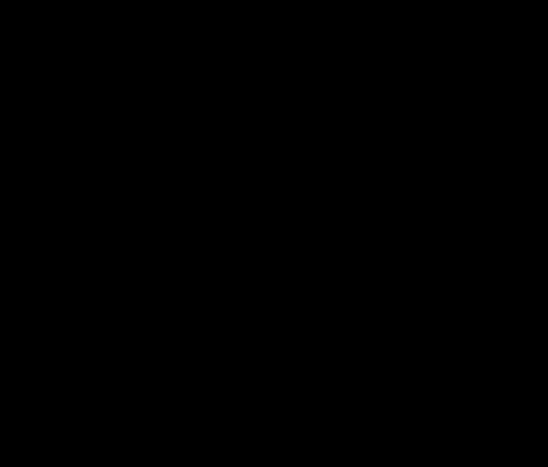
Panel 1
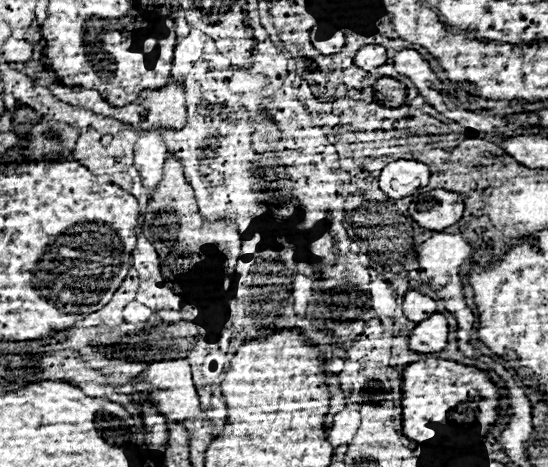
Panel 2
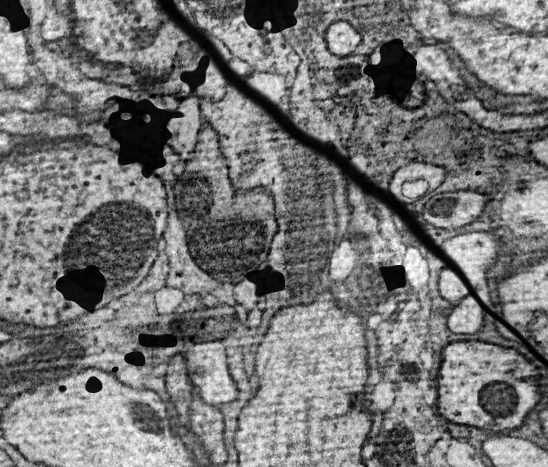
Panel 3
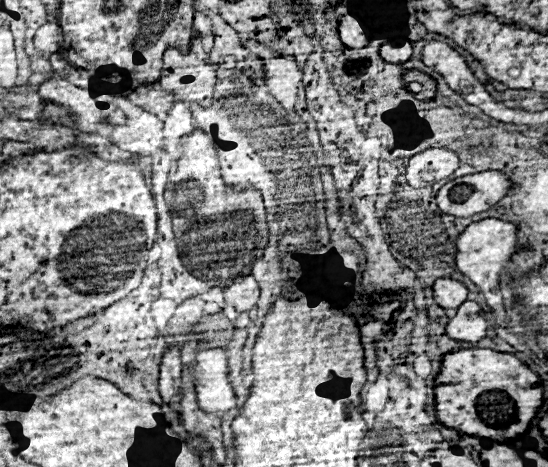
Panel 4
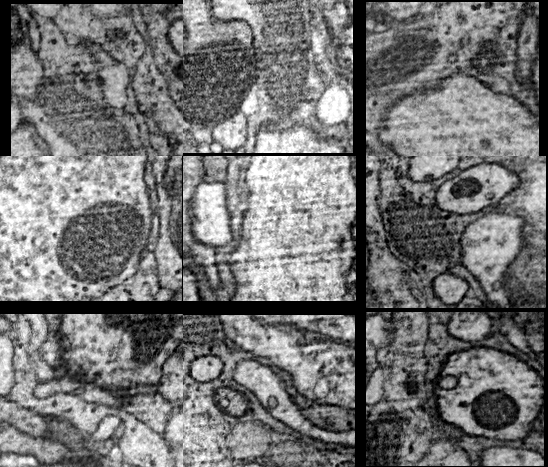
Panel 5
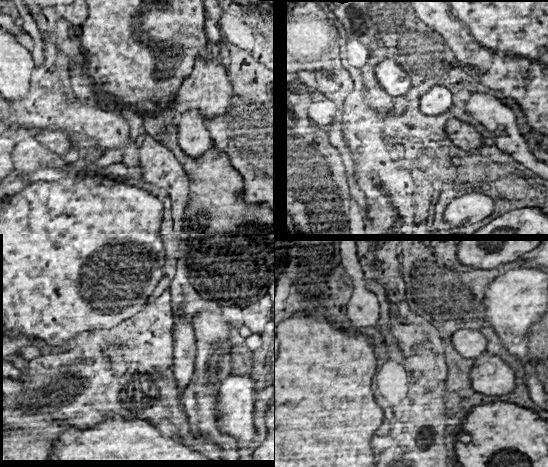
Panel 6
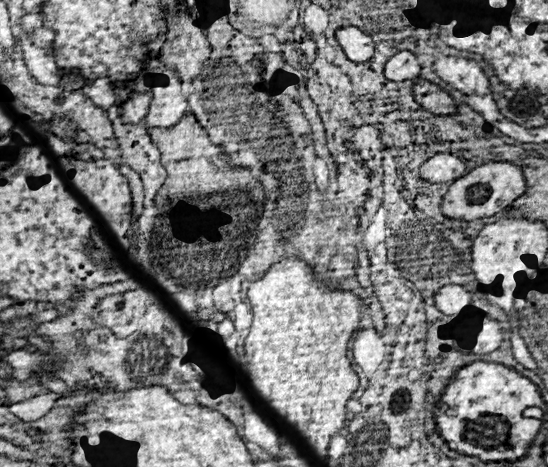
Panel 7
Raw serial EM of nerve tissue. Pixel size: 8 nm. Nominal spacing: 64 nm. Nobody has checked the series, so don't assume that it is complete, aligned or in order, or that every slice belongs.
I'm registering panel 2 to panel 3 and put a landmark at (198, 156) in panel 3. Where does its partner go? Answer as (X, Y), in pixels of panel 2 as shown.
(166, 177)

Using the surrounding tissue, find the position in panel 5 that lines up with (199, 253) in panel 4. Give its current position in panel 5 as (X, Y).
(186, 94)

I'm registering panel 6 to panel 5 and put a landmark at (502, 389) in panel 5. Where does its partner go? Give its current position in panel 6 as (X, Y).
(514, 443)

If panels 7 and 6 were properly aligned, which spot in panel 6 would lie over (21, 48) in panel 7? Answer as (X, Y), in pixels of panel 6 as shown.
(62, 59)

